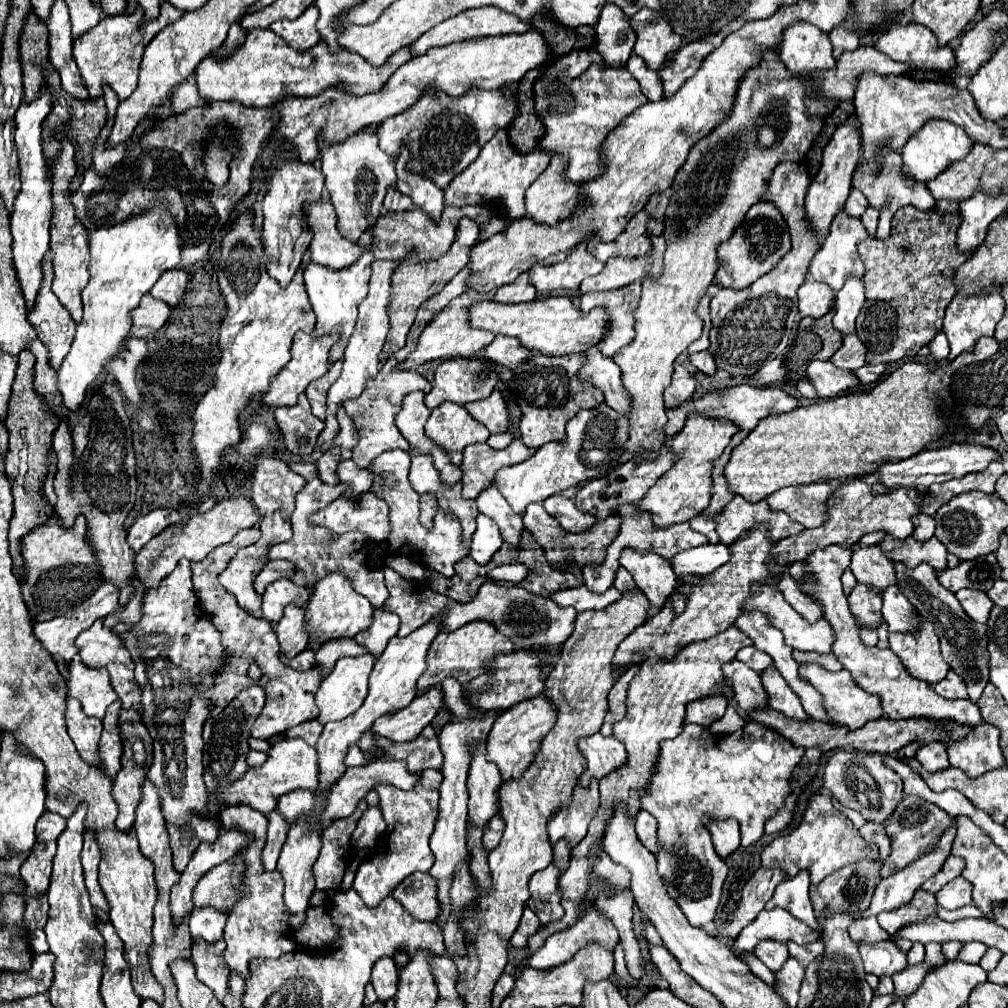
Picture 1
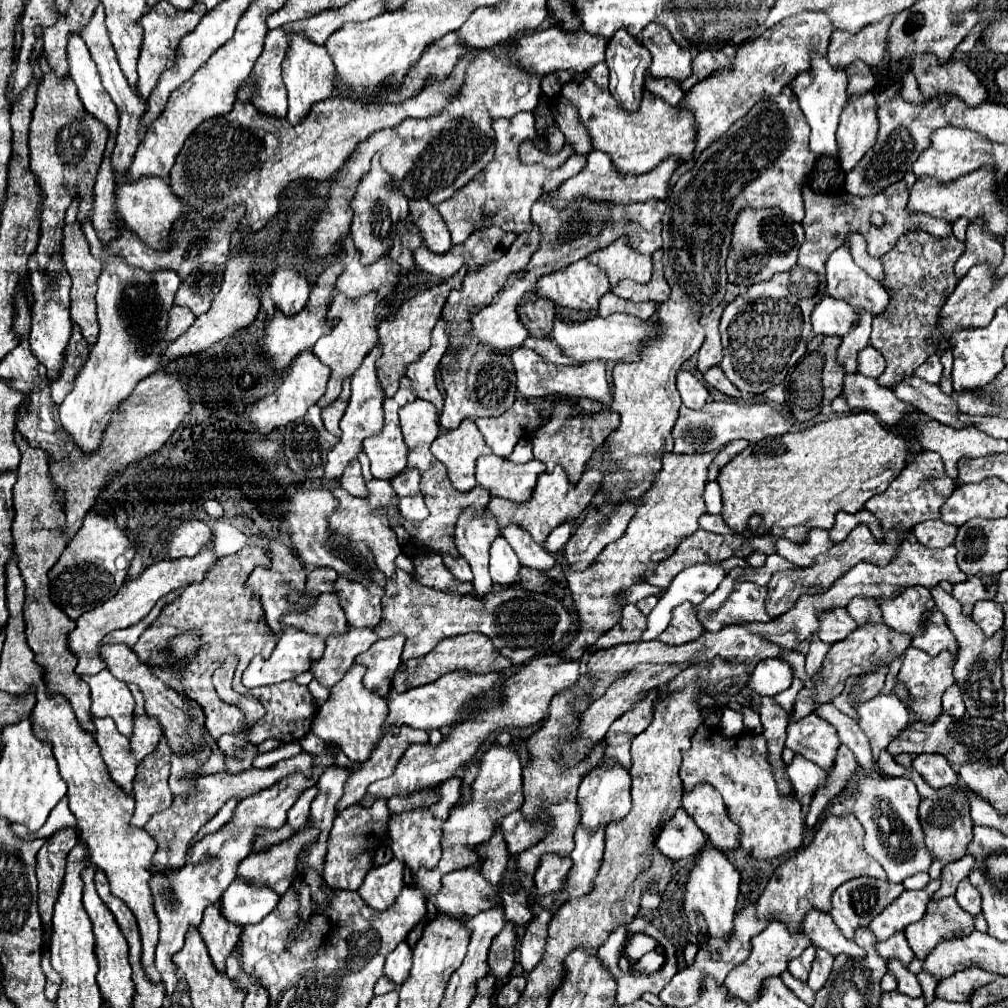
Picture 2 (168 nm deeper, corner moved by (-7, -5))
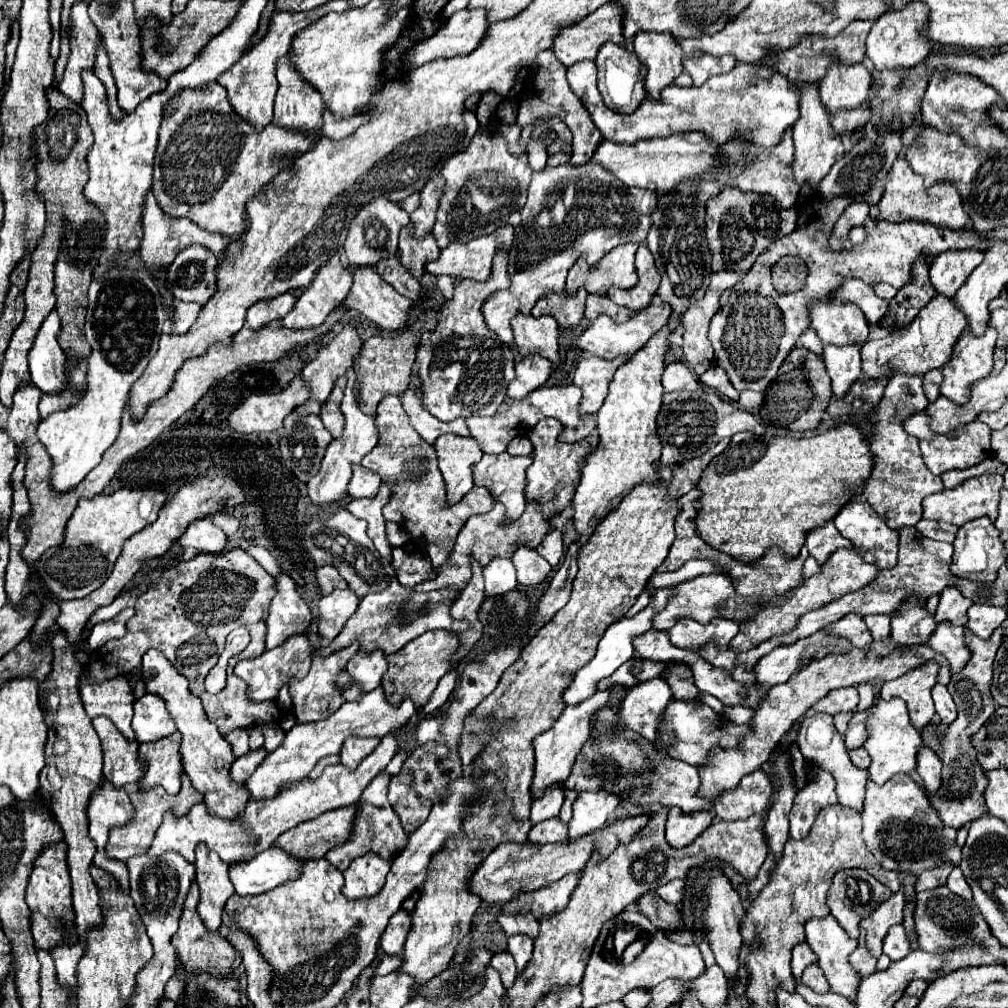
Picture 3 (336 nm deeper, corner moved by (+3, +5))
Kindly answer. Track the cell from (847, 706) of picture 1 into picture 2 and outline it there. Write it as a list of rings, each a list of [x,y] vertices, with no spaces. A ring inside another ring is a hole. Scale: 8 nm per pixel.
[[[878,695],[872,701],[858,705],[856,711],[860,713],[858,725],[870,741],[874,761],[878,761],[880,753],[886,751],[888,745],[910,725],[904,703],[894,695]]]

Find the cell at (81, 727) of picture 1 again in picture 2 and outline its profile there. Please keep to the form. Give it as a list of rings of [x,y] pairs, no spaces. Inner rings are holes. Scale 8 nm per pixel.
[[[92,719],[96,725],[96,743],[108,765],[112,779],[126,791],[132,793],[132,781],[136,775],[138,761],[130,751],[130,739],[124,737],[112,719]]]

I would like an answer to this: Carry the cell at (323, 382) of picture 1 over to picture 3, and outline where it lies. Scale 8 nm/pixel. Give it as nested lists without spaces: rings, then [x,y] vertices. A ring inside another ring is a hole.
[[[340,377],[328,397],[328,401],[322,405],[320,411],[320,419],[324,423],[324,427],[332,433],[332,437],[340,437],[342,435],[342,427],[344,427],[344,415],[340,411],[340,401],[344,395],[344,387],[346,387],[346,377]]]

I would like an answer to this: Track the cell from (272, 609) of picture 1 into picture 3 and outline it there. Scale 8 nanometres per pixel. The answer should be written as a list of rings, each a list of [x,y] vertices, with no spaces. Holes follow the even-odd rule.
[[[338,589],[338,591],[332,591],[330,595],[322,597],[318,603],[320,637],[332,641],[342,631],[342,627],[350,619],[350,615],[354,615],[358,603],[360,603],[360,599],[350,589]]]

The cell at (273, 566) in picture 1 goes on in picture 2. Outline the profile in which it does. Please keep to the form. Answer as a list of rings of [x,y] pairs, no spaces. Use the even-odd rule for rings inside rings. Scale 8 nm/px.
[[[328,567],[314,569],[306,581],[306,601],[312,603],[312,599],[316,599],[322,593],[334,593],[336,577],[338,577],[338,573],[334,569],[328,569]]]

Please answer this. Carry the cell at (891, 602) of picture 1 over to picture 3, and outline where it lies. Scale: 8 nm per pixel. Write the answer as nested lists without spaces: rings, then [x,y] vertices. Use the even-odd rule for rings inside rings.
[[[938,623],[934,635],[928,639],[928,647],[944,655],[944,659],[950,663],[952,673],[960,671],[970,659],[970,651],[962,639],[962,627],[956,627],[952,623]]]

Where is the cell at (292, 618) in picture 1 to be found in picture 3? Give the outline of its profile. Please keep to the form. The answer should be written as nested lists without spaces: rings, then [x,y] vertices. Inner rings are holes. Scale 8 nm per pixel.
[[[292,635],[290,639],[286,639],[286,643],[278,645],[276,649],[264,651],[260,657],[254,659],[246,659],[246,661],[238,661],[238,665],[234,667],[234,673],[244,679],[248,683],[248,695],[254,701],[266,701],[266,699],[276,699],[280,687],[290,681],[292,677],[298,675],[298,679],[302,679],[312,663],[312,645],[308,635]]]

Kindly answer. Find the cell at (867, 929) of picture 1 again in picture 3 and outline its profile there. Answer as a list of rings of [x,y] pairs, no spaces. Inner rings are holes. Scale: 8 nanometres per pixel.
[[[900,925],[890,927],[890,931],[884,939],[884,953],[892,961],[898,961],[910,953],[910,939],[906,939],[906,931]]]

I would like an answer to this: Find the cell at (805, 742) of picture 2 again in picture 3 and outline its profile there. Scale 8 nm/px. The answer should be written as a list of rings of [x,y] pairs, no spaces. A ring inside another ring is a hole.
[[[818,713],[818,715],[812,715],[812,717],[804,717],[800,721],[800,725],[798,725],[798,731],[796,731],[796,745],[800,747],[800,751],[806,757],[806,761],[814,761],[816,765],[826,769],[836,779],[838,803],[860,811],[862,809],[862,801],[864,801],[864,785],[866,785],[866,779],[868,779],[868,771],[858,769],[858,767],[852,765],[852,761],[848,757],[848,751],[844,747],[842,735],[834,727],[832,715]]]

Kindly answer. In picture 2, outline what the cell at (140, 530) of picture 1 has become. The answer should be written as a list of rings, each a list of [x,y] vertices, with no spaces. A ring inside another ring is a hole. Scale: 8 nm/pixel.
[[[184,521],[176,527],[168,539],[168,555],[178,557],[194,557],[202,547],[212,543],[212,529],[202,521]]]

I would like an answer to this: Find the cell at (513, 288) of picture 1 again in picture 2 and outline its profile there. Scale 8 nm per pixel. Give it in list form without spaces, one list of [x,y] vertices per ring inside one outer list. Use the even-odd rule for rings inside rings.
[[[536,297],[536,301],[526,301],[520,307],[520,319],[530,331],[530,337],[548,339],[556,319],[556,307],[552,305],[552,301],[544,301]]]

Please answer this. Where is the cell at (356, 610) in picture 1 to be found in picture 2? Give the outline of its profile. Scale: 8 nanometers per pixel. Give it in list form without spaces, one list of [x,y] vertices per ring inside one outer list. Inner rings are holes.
[[[350,627],[350,631],[344,637],[328,637],[324,657],[310,669],[314,679],[318,679],[320,685],[328,689],[334,687],[354,665],[354,659],[360,653],[368,651],[370,645],[376,641],[378,637],[374,635],[372,629],[354,629],[354,627]]]

